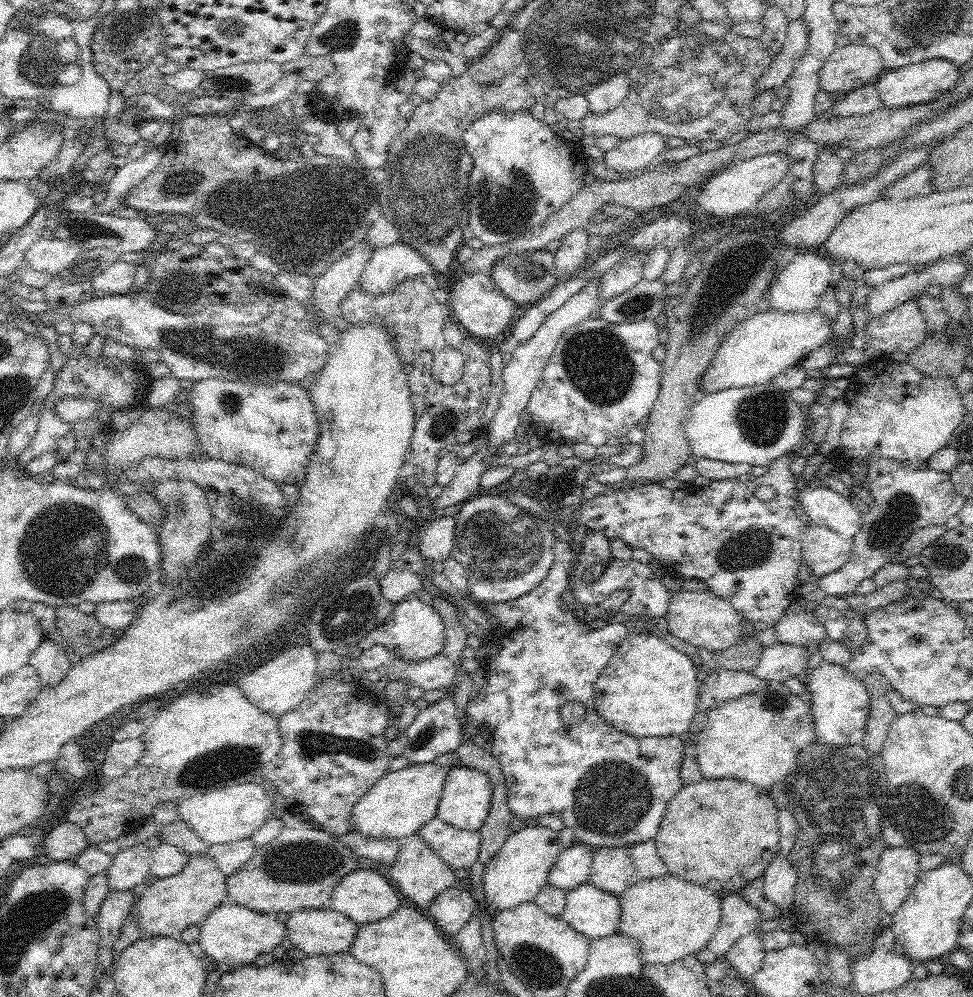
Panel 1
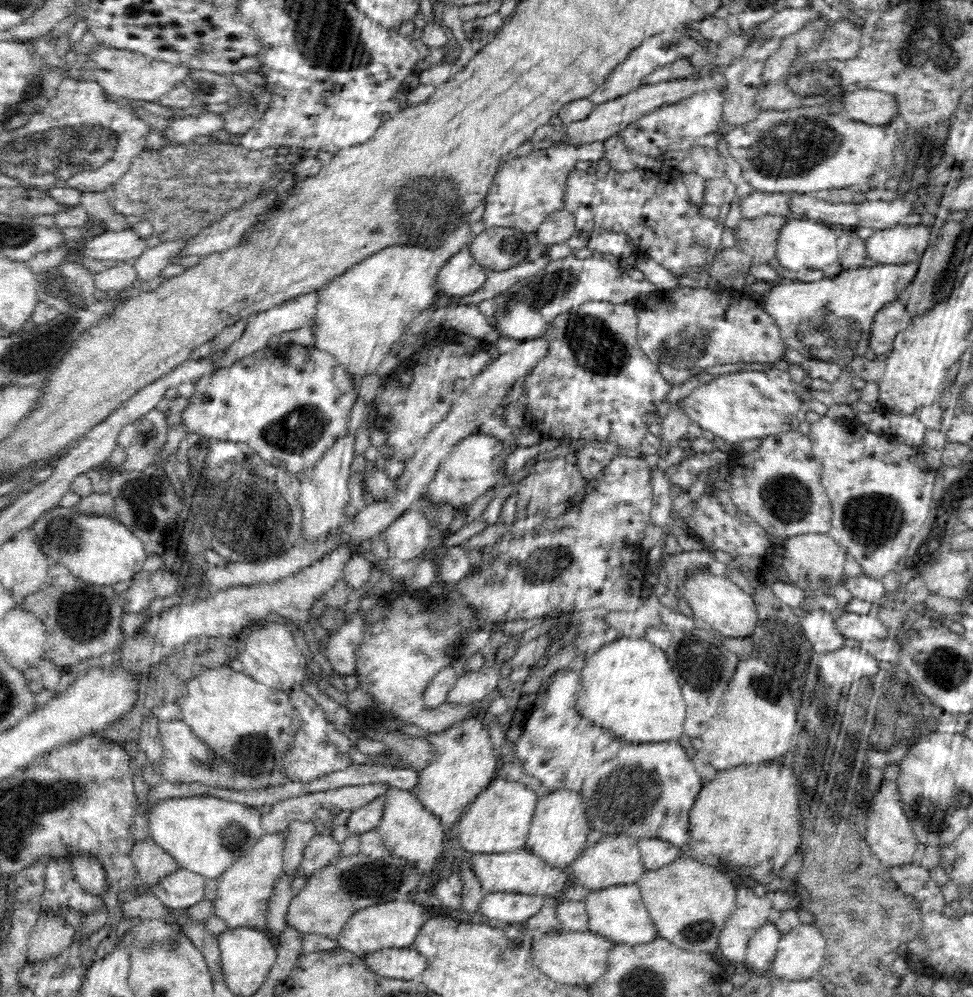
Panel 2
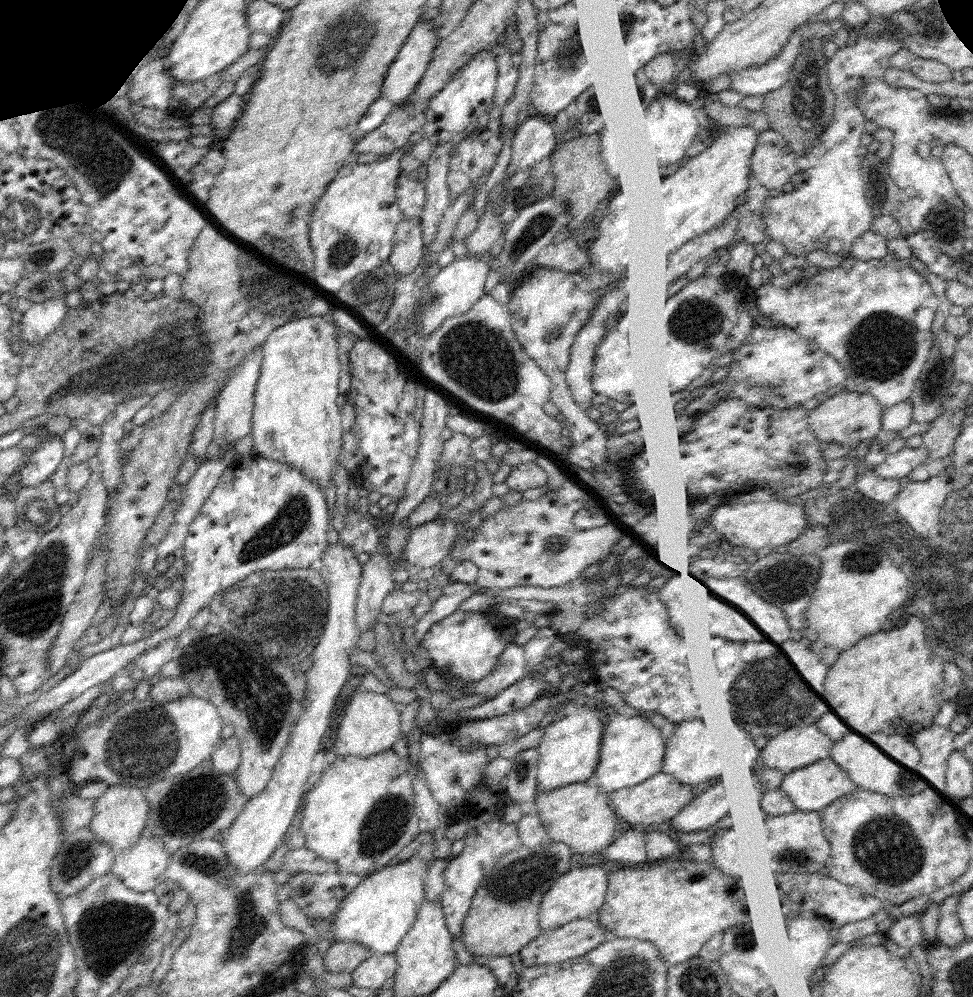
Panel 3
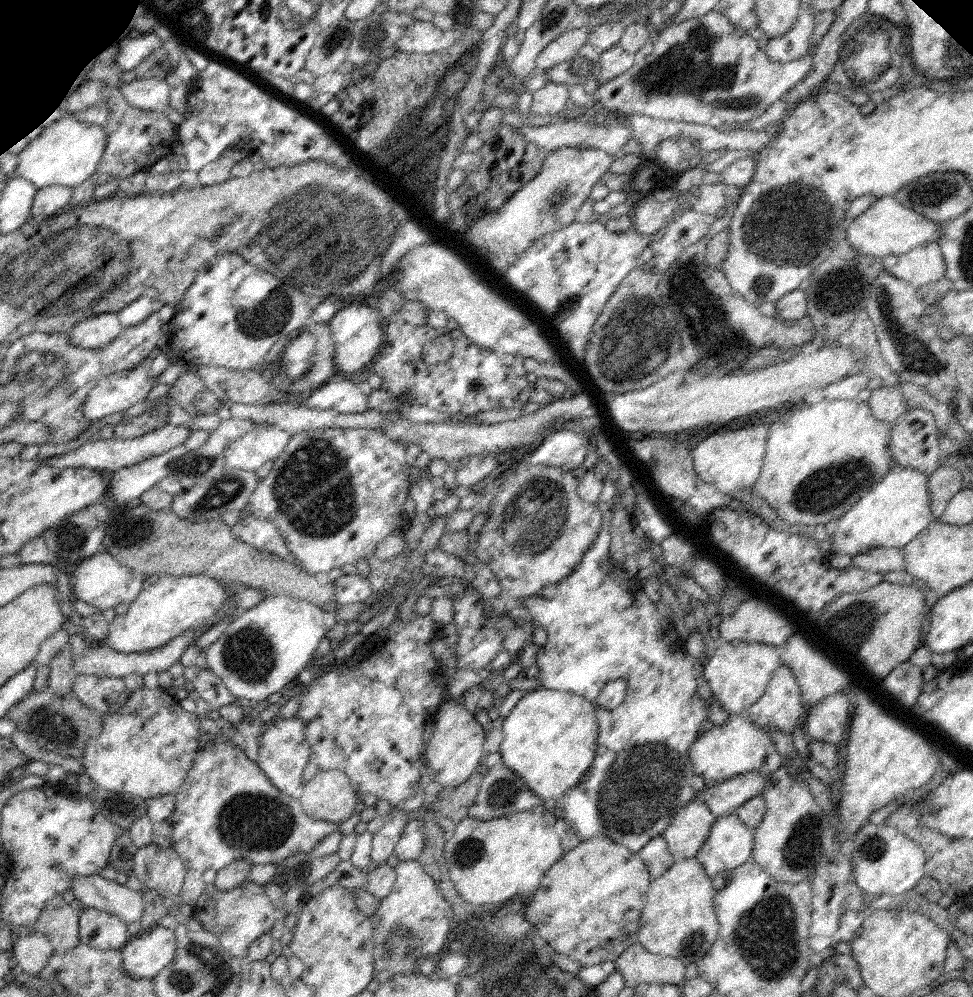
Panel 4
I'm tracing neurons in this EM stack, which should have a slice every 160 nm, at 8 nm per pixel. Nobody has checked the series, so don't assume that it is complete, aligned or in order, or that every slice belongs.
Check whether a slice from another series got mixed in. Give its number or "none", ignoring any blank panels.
none

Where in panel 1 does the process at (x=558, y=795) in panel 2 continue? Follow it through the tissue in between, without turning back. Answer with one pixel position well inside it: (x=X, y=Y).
(x=519, y=871)

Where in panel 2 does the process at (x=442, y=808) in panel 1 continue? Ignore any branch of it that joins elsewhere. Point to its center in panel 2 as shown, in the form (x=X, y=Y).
(x=499, y=817)

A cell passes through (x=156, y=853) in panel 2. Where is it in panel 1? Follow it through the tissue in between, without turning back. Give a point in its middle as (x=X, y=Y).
(x=179, y=834)

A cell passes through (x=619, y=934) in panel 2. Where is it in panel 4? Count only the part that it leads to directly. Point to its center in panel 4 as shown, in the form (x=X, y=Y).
(x=729, y=845)

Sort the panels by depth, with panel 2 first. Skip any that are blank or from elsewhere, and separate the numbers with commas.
2, 3, 4, 1

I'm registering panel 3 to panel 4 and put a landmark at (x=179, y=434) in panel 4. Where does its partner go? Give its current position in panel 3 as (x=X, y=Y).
(x=470, y=190)

